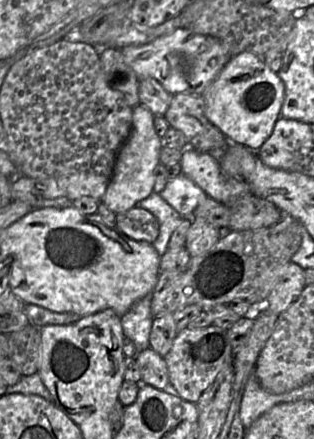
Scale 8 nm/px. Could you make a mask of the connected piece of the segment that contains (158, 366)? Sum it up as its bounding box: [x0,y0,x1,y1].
[135,347,171,391]

